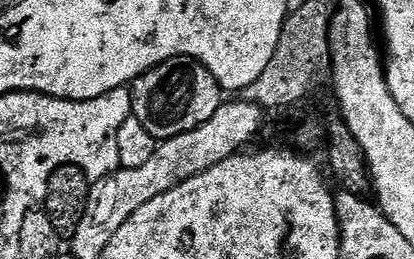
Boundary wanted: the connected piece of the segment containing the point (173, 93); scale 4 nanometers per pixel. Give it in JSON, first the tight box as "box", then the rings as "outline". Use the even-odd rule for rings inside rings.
{"box":[132,57,224,143],"outline":[[[174,57],[170,61],[160,63],[132,85],[132,115],[140,119],[140,123],[148,130],[148,135],[152,135],[159,143],[172,139],[176,135],[184,135],[208,123],[208,119],[216,115],[216,111],[222,104],[224,104],[224,90],[212,75],[212,71],[208,71],[208,67],[204,67],[198,61],[191,61],[189,57]]]}

